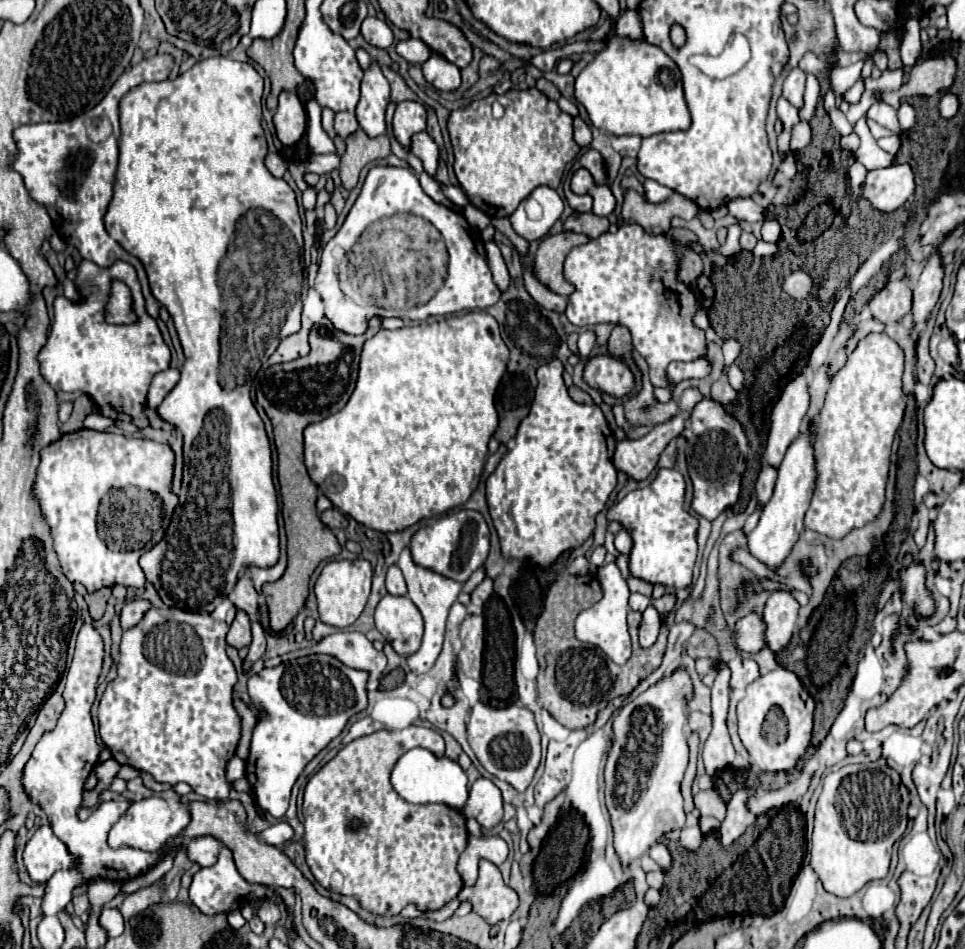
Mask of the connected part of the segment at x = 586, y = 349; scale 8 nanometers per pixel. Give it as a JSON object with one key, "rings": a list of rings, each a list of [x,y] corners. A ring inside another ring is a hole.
{"rings":[[[582,332],[582,334],[578,336],[578,352],[580,352],[582,358],[588,358],[588,356],[590,356],[592,346],[594,346],[594,340],[596,340],[594,332]]]}

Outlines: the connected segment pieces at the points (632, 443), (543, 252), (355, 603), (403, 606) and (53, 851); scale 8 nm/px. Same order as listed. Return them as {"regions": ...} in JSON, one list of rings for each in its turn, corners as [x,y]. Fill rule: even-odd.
{"regions":[[[[688,388],[688,390],[682,394],[682,398],[680,398],[680,412],[678,412],[674,418],[670,418],[670,420],[664,422],[664,424],[654,426],[652,432],[646,434],[646,436],[640,438],[640,440],[628,440],[628,438],[626,438],[626,440],[620,440],[620,442],[616,444],[616,452],[614,452],[614,456],[612,456],[614,468],[616,468],[618,472],[624,472],[624,474],[626,474],[628,478],[632,478],[632,480],[646,480],[646,478],[650,476],[650,472],[654,470],[656,460],[658,460],[660,452],[666,448],[666,444],[668,444],[674,436],[678,436],[678,434],[684,430],[684,422],[686,422],[690,410],[694,408],[694,404],[696,404],[698,400],[702,400],[702,394],[700,394],[698,390],[694,390],[694,388]]],[[[558,232],[554,236],[546,236],[540,242],[538,252],[534,256],[536,278],[556,294],[562,294],[562,296],[572,294],[574,286],[564,278],[564,272],[562,272],[564,258],[574,246],[586,244],[588,240],[590,238],[586,234],[576,234],[576,232]]],[[[332,560],[328,562],[314,586],[316,598],[318,598],[318,610],[320,620],[324,624],[332,624],[338,628],[352,626],[358,616],[362,614],[368,596],[370,596],[370,584],[372,584],[372,566],[368,560]]],[[[386,594],[374,612],[376,628],[394,648],[396,654],[408,658],[416,654],[424,634],[420,610],[406,596]]],[[[40,826],[24,848],[24,866],[32,882],[46,882],[54,872],[72,868],[76,856],[54,836],[50,826]]]]}

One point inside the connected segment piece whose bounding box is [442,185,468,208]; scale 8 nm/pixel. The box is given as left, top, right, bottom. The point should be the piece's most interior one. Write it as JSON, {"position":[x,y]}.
{"position":[455,193]}

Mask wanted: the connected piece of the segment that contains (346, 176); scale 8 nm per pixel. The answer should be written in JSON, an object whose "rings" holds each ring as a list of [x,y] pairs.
{"rings":[[[356,130],[346,138],[346,152],[340,160],[340,180],[346,190],[352,190],[358,184],[360,170],[378,158],[390,154],[390,138],[386,134],[370,138],[364,130]]]}

